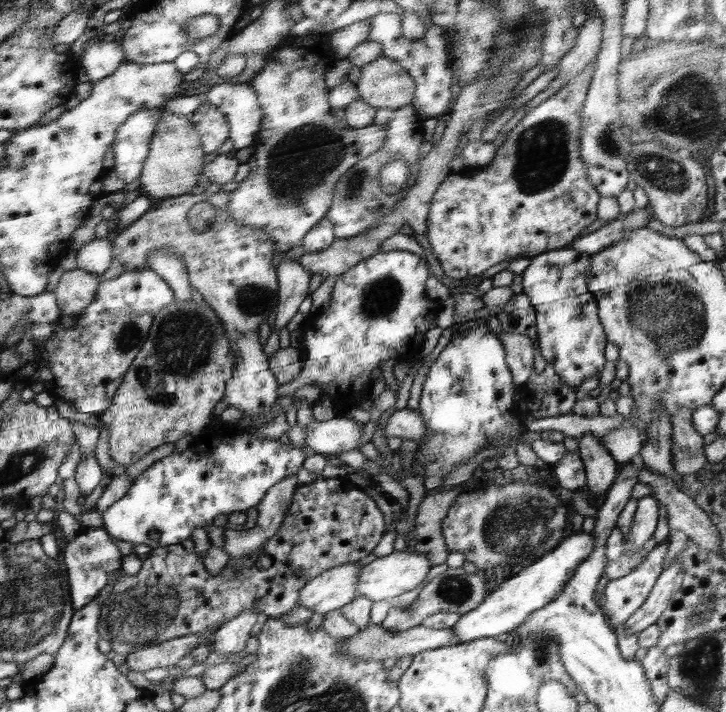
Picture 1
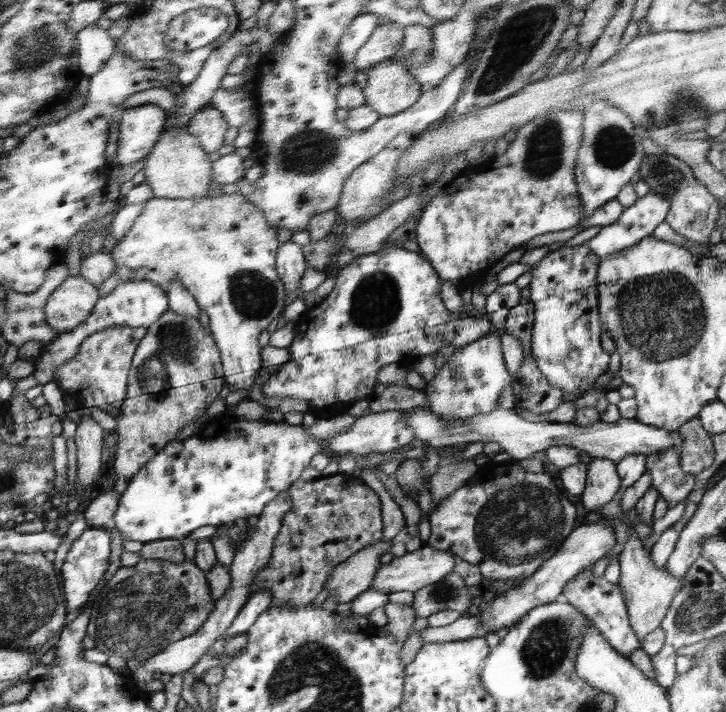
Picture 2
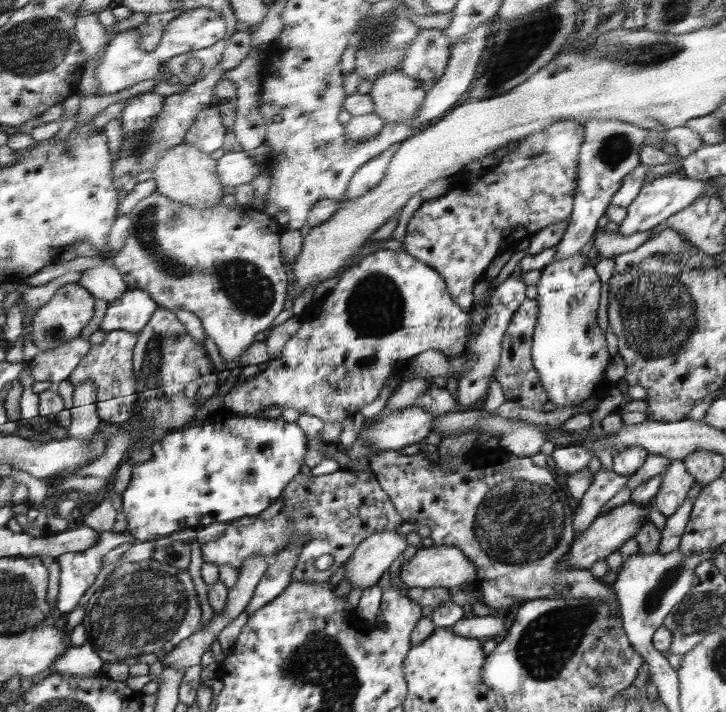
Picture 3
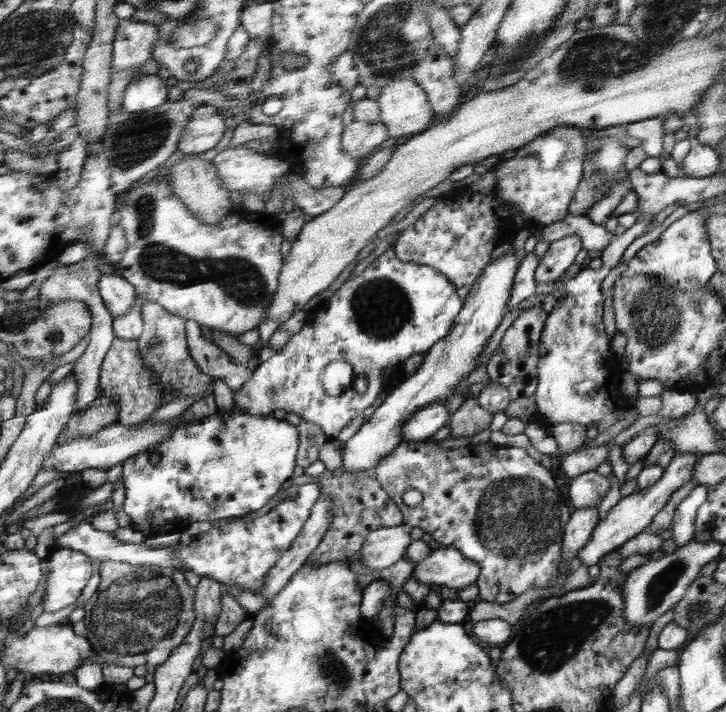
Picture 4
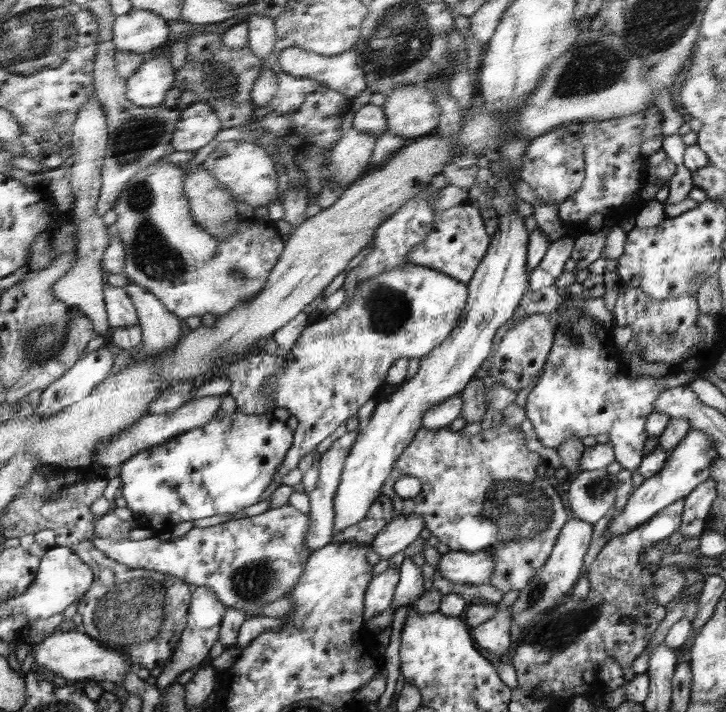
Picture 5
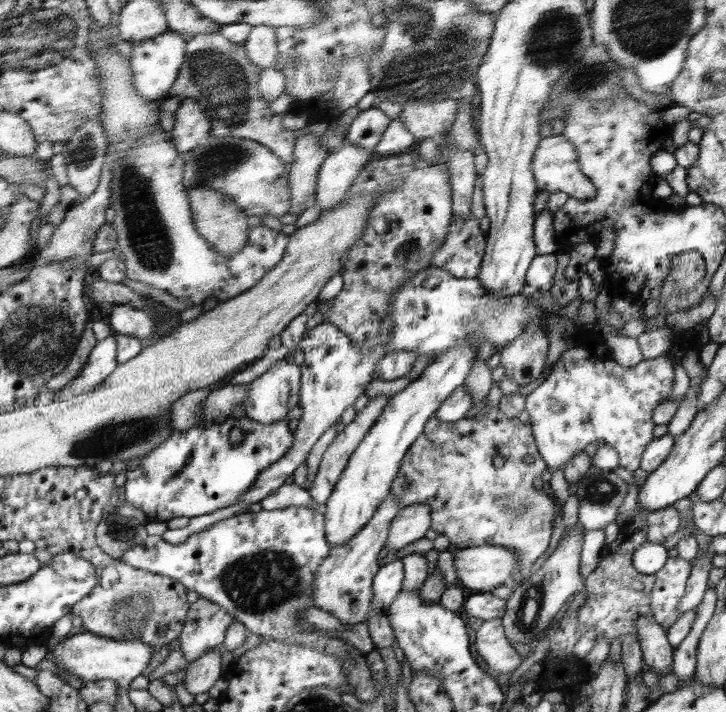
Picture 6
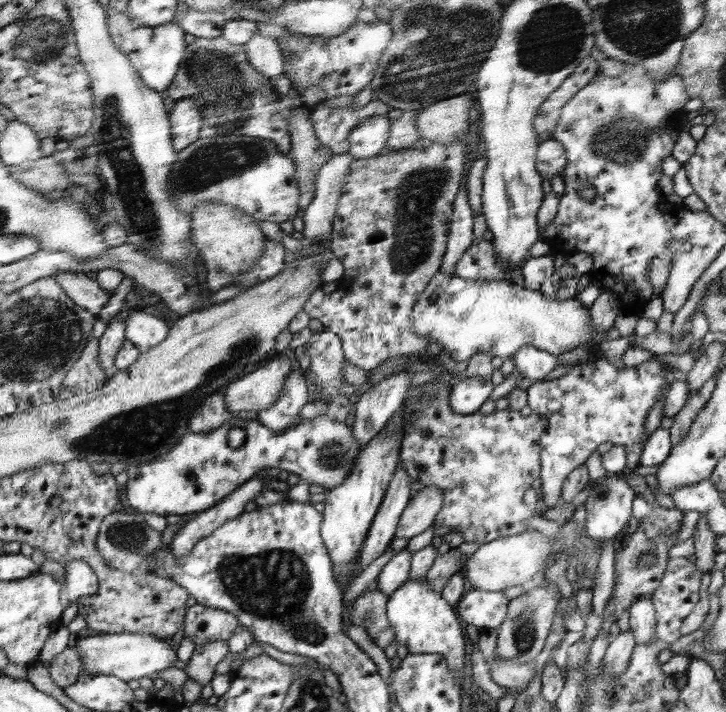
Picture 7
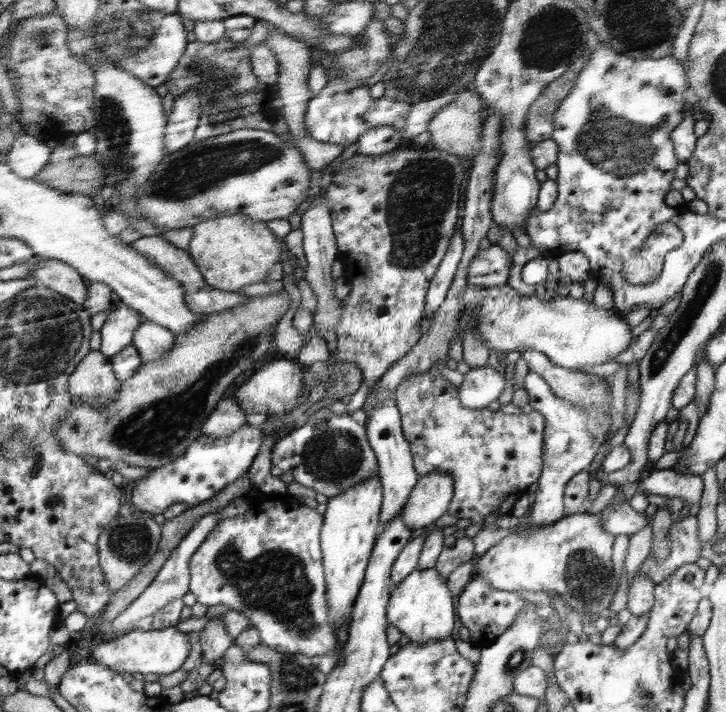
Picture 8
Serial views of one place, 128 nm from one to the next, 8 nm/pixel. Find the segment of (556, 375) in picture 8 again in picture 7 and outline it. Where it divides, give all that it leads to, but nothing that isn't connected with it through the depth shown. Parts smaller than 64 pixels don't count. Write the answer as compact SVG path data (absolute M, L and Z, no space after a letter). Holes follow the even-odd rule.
M534 346L520 348L511 358L514 358L515 368L523 374L522 378L536 381L544 381L557 366L554 355Z

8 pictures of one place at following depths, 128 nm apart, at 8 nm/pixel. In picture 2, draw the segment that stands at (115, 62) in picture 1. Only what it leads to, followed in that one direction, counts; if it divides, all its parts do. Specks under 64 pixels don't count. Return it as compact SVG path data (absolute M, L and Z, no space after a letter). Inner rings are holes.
M88 25L79 30L78 39L80 68L87 77L96 74L117 49L117 39L96 25Z

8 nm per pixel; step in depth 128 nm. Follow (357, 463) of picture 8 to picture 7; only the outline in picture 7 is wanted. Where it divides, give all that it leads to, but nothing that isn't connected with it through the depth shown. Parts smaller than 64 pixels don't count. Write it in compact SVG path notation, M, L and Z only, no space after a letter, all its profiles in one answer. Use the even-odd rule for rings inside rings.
M333 413L318 415L312 419L302 419L299 425L292 424L278 432L268 428L267 425L260 424L257 419L247 420L236 415L212 432L187 432L170 452L164 456L159 456L152 462L128 465L126 467L129 476L126 489L127 501L129 506L138 513L156 513L164 517L170 514L194 515L208 511L216 504L222 503L231 492L247 483L248 480L254 479L254 475L260 470L266 467L278 469L285 465L292 474L298 474L302 480L319 484L328 491L340 486L342 481L346 480L355 464L355 458L358 458L365 445L355 437L352 425L348 426L345 421L338 422ZM234 426L244 428L244 432L246 432L246 442L240 448L228 446L228 432Z

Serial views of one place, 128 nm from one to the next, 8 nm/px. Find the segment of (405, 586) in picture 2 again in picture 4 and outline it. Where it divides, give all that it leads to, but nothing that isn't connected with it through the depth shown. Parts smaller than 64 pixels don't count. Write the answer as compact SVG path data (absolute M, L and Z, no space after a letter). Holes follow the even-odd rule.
M440 546L417 563L413 574L421 583L440 585L448 593L454 593L477 581L480 565L463 556L455 548Z

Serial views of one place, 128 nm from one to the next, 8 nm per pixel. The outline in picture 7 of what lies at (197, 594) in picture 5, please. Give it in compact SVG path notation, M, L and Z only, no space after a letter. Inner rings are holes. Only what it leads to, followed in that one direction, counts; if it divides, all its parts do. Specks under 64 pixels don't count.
M200 603L188 607L183 624L184 636L194 639L196 645L204 641L226 641L242 626L237 616Z

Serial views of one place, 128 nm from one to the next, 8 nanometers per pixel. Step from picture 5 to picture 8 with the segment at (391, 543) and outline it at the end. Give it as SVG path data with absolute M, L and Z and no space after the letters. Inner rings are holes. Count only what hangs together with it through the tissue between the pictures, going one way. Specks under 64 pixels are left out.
M431 472L419 476L411 496L402 510L408 528L430 528L448 512L455 494L455 480L445 472Z

